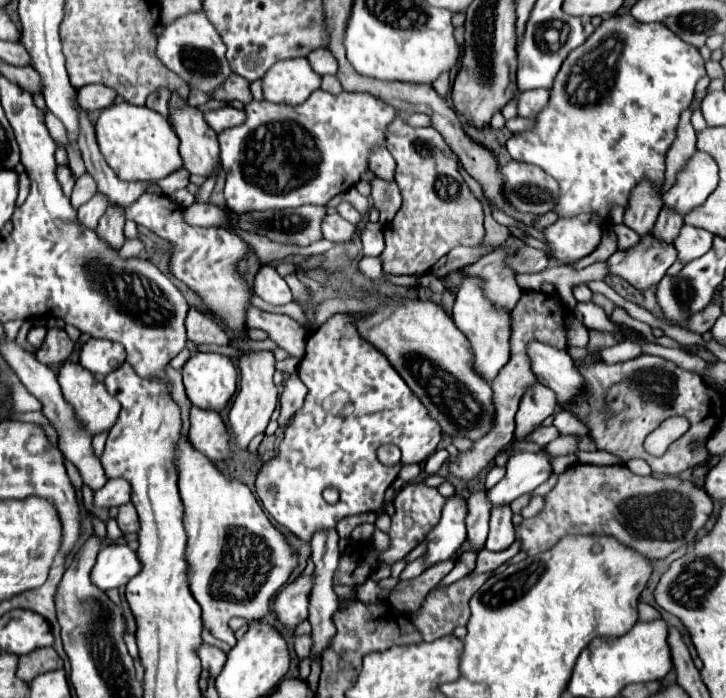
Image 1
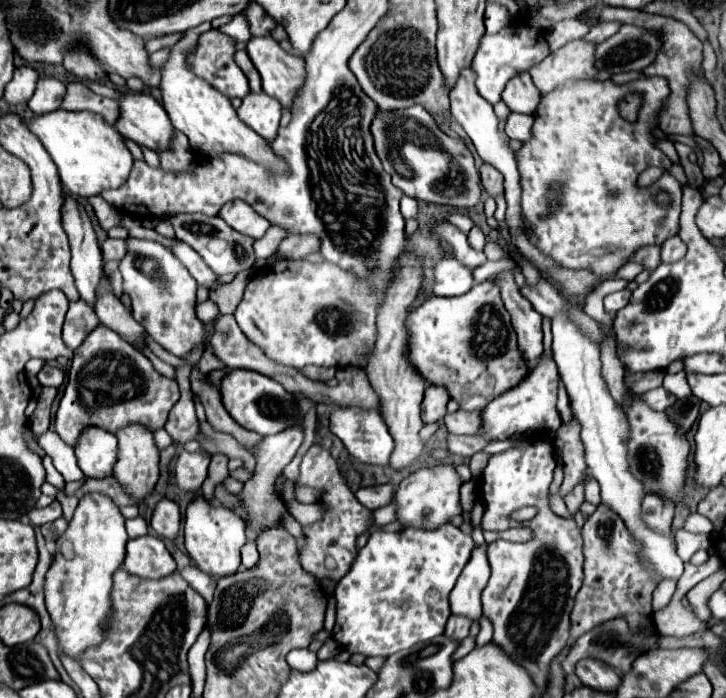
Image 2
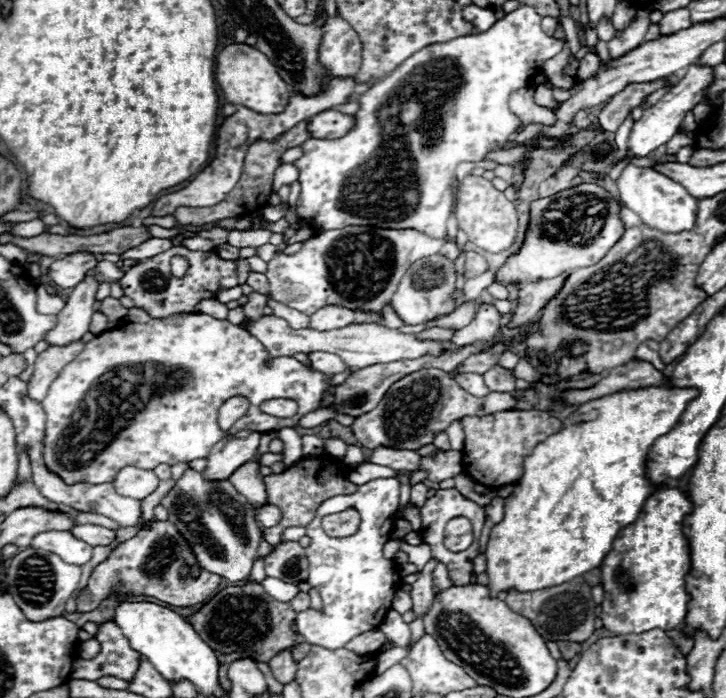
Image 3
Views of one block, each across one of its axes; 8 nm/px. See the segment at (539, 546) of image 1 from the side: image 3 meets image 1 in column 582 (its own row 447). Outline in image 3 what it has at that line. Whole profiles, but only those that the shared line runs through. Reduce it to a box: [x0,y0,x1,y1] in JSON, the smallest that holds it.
[462,410,562,488]

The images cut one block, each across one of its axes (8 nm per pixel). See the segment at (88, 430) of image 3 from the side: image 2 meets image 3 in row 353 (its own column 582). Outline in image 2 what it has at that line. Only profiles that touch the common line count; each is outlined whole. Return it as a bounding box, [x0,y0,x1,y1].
[516,78,682,276]

